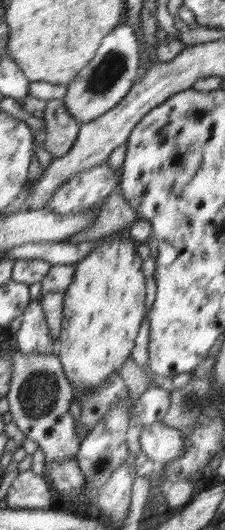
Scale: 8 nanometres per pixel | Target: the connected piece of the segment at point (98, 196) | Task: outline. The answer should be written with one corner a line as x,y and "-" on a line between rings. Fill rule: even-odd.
105,162
91,169
84,169
66,181
52,195
44,209
60,216
86,211
96,203
103,203
116,190
118,190
116,173

